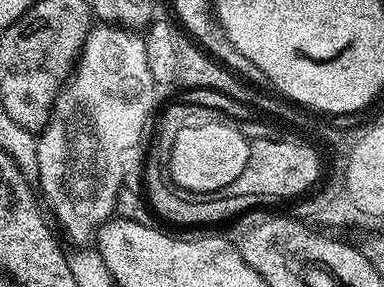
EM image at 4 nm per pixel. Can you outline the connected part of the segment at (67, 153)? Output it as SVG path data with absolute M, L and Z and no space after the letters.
M109 25L91 26L88 37L82 46L82 53L70 72L70 78L62 87L50 120L37 136L38 140L38 177L37 186L45 206L50 206L49 214L54 214L53 222L60 228L61 234L74 242L74 245L86 245L97 236L98 231L115 214L117 199L121 193L122 159L127 153L139 150L143 146L151 126L152 117L144 113L135 115L132 111L120 111L120 103L137 104L150 107L154 103L156 84L148 69L148 53L145 38L137 30Z

